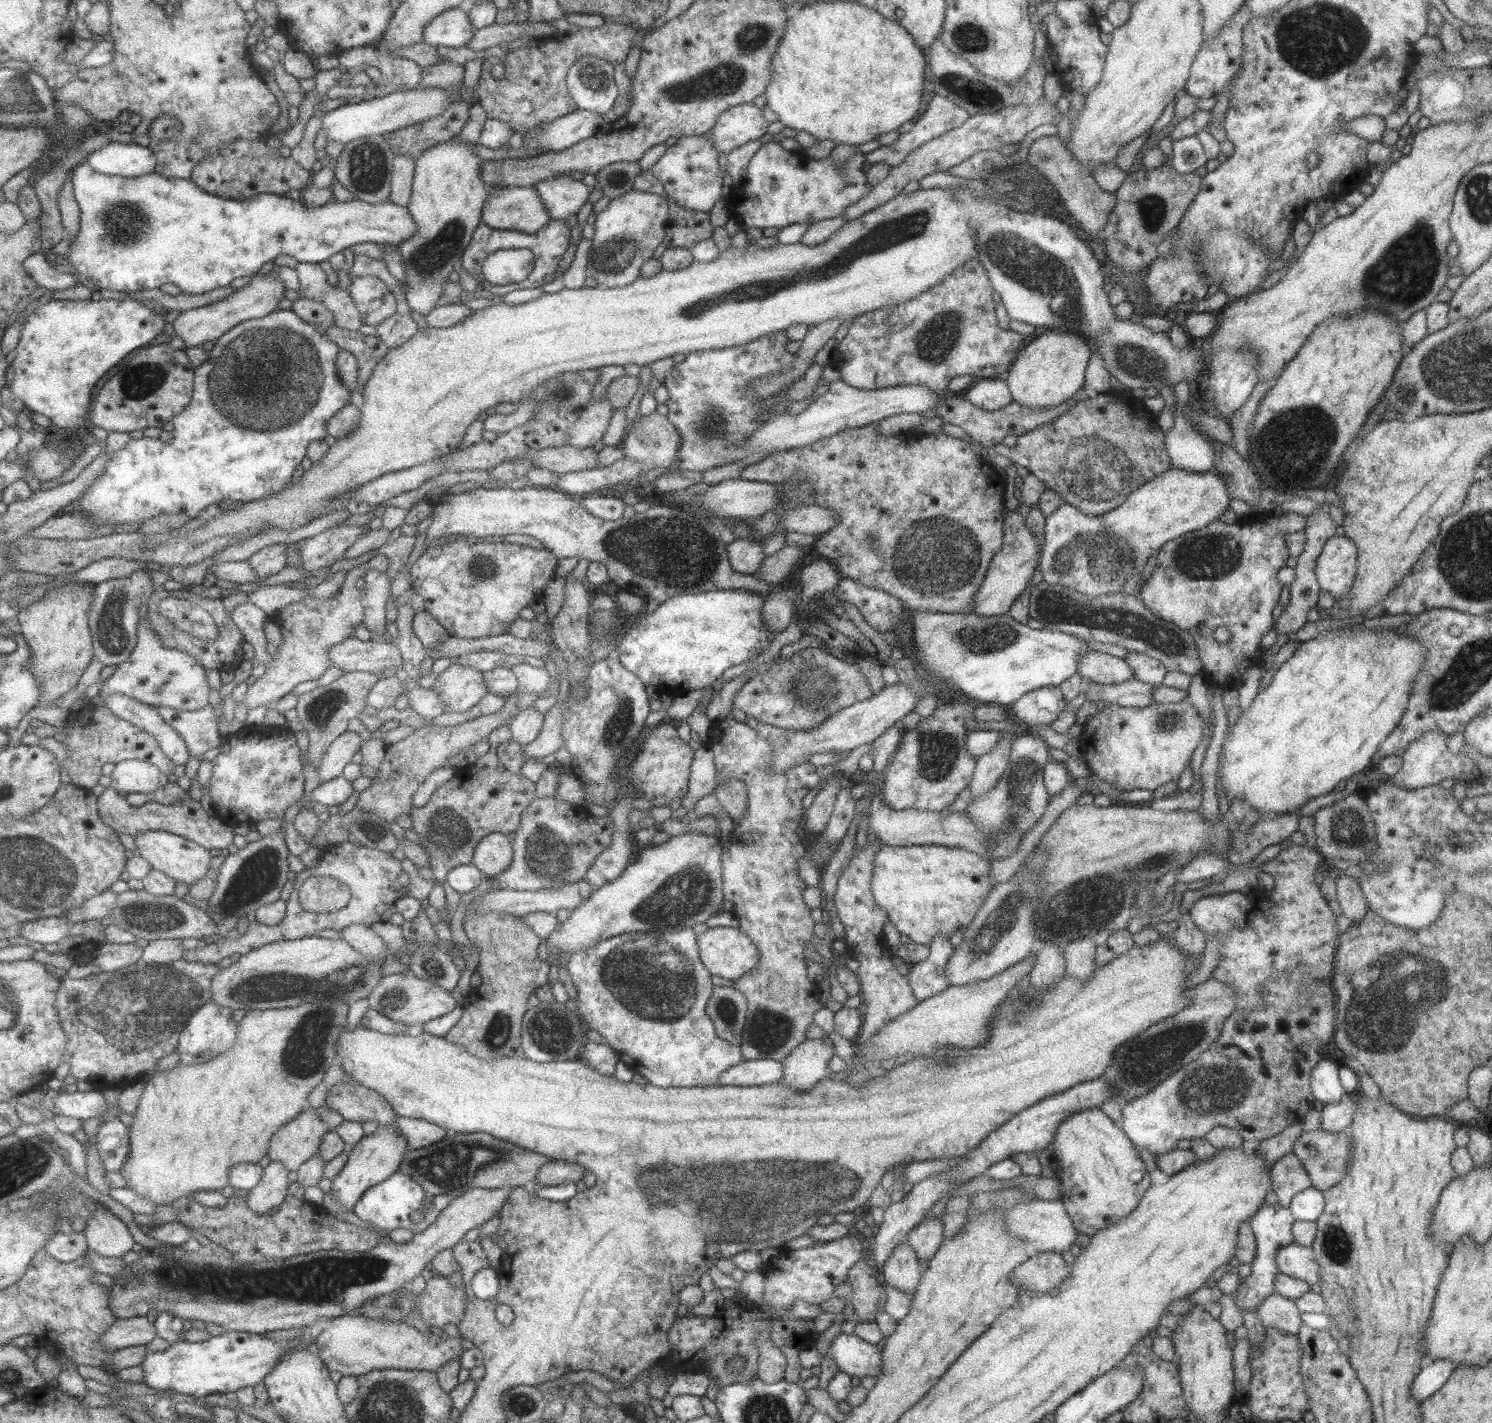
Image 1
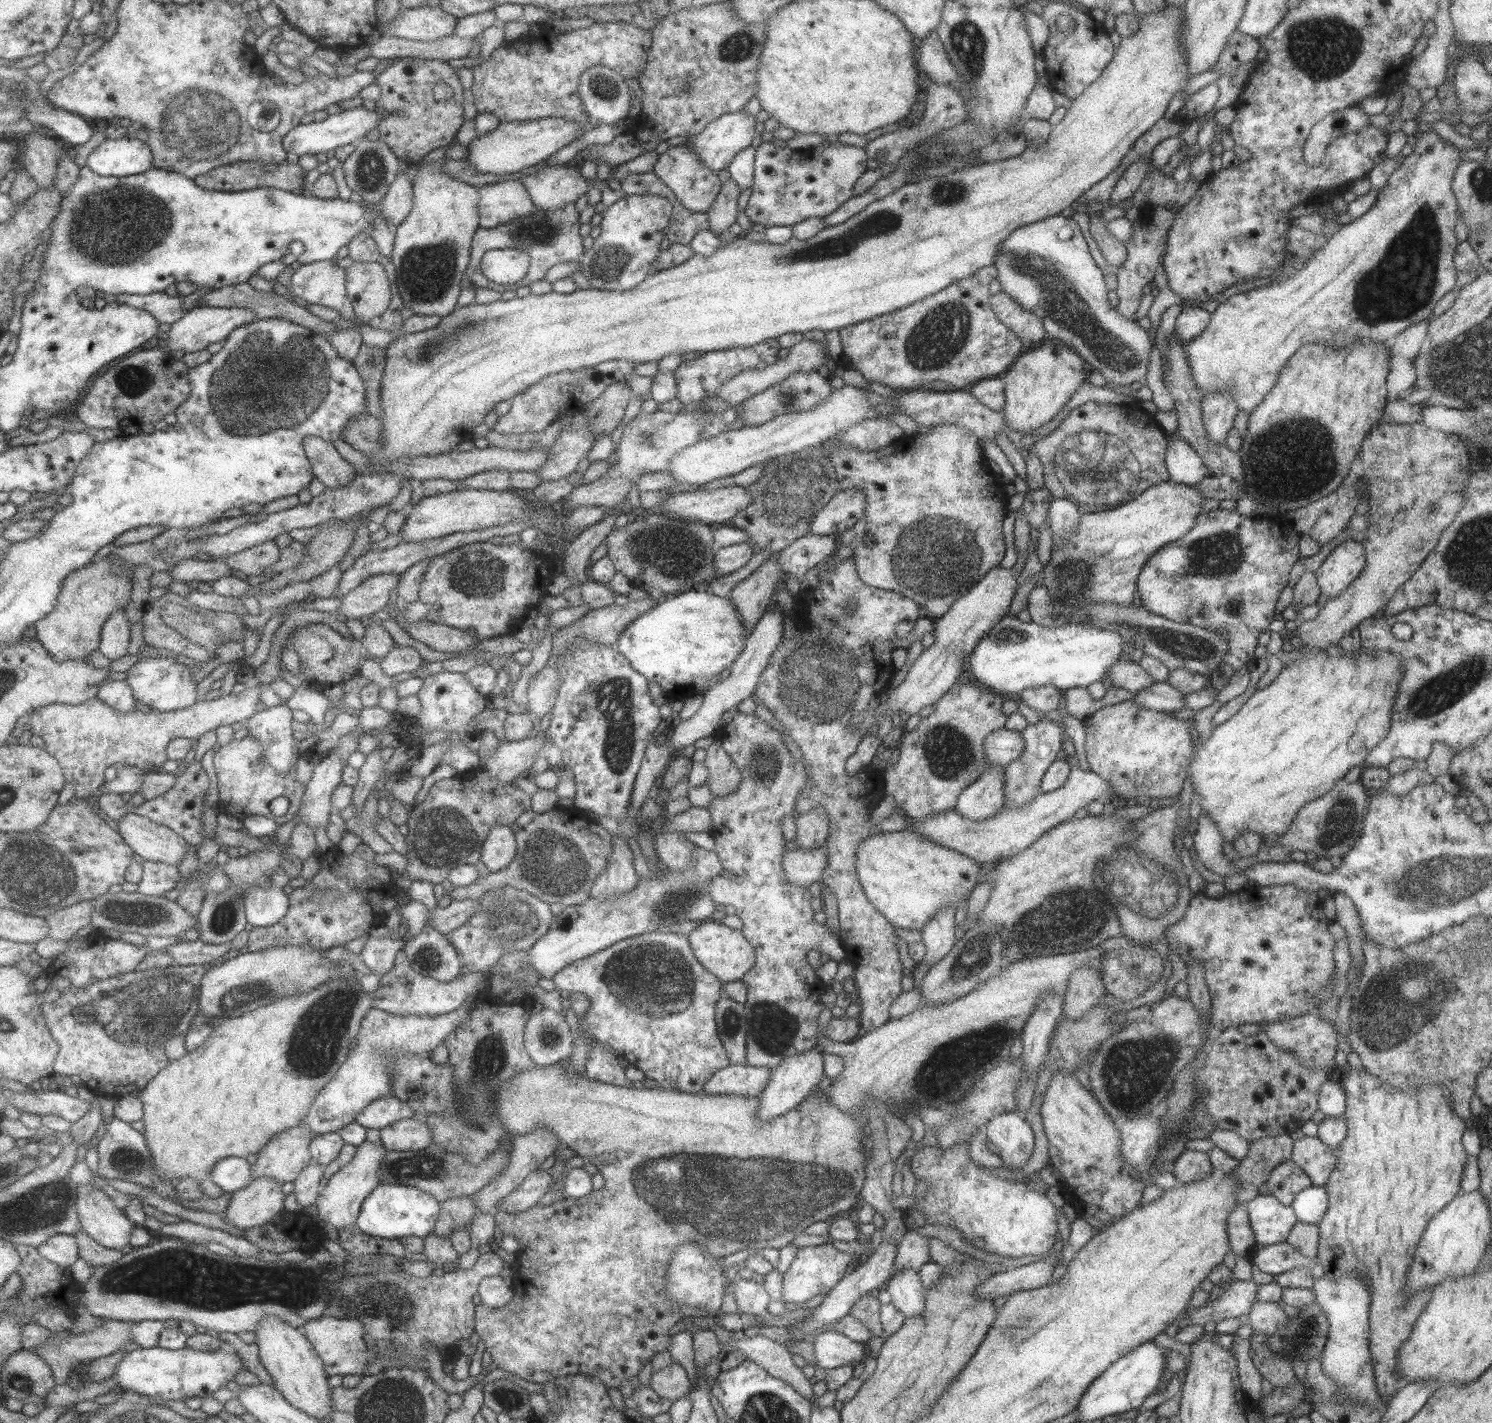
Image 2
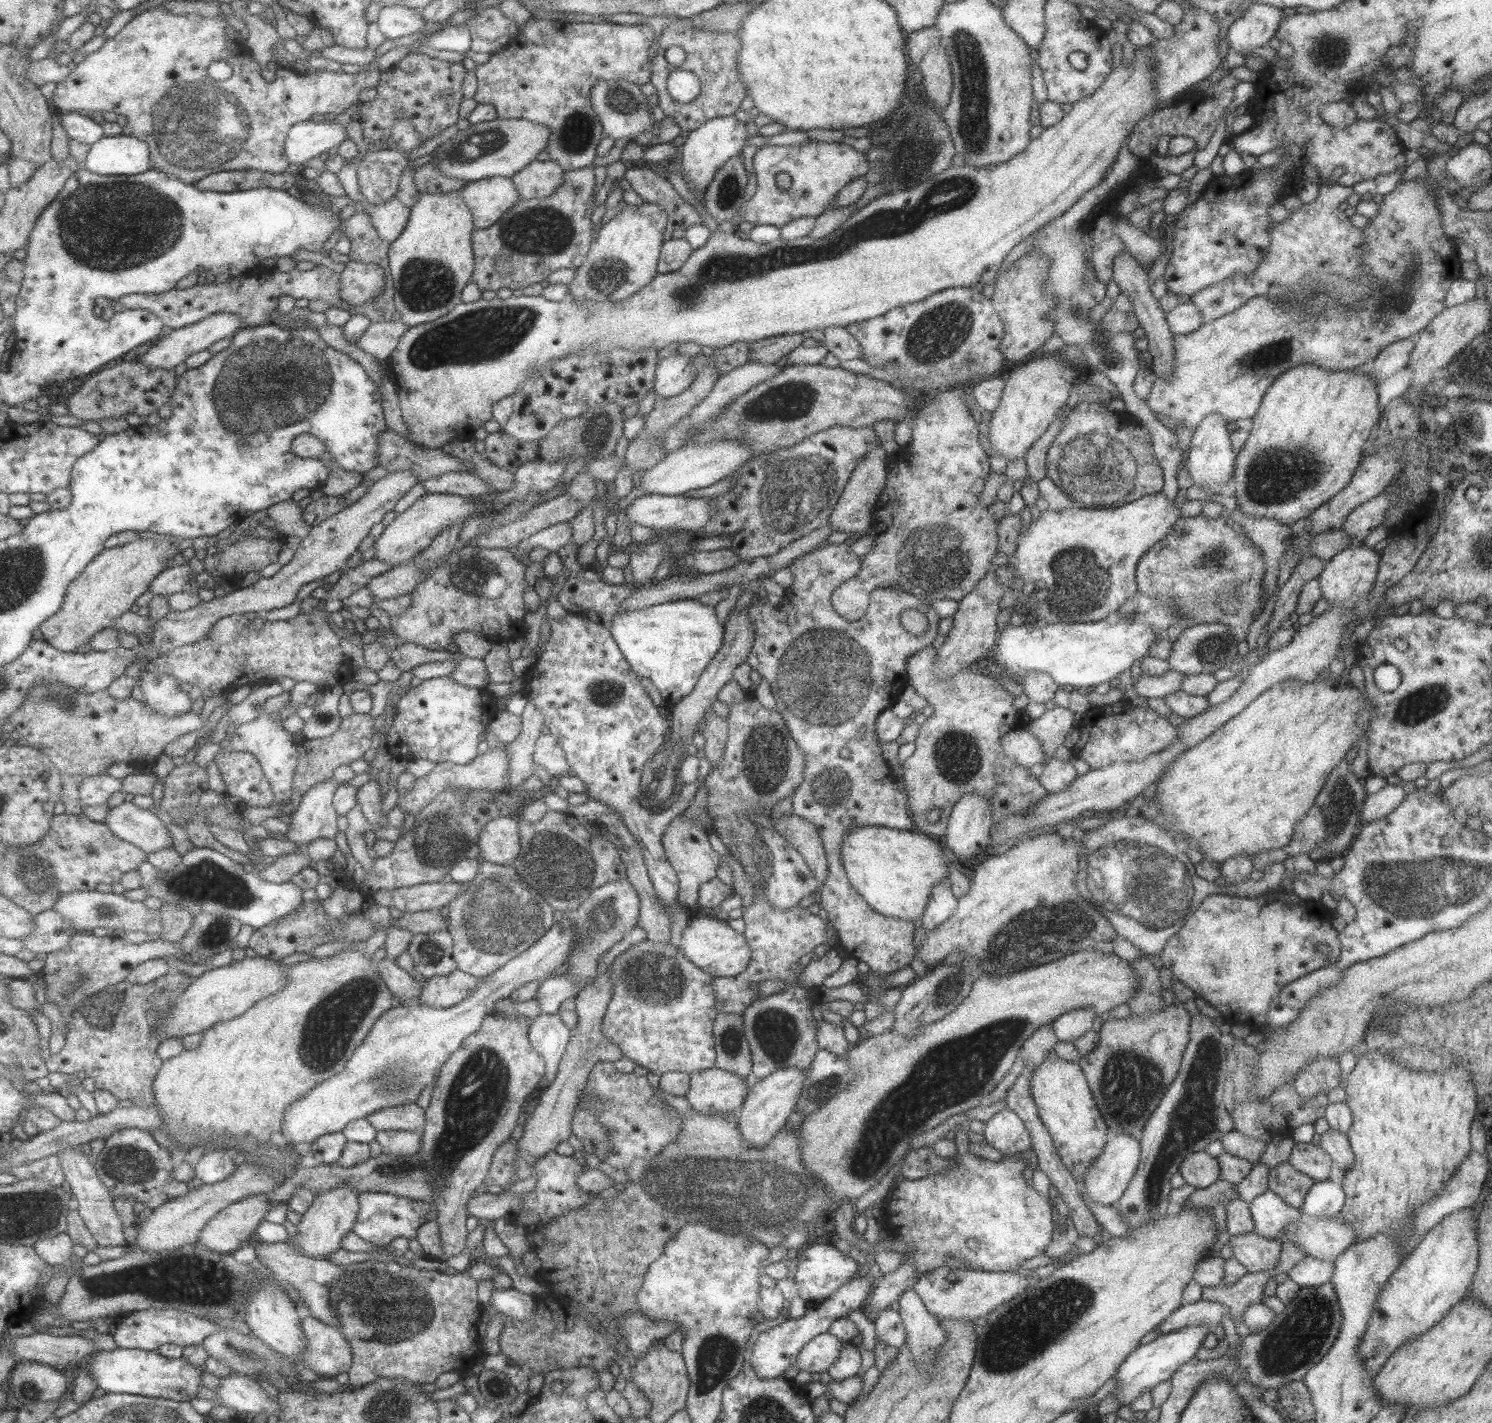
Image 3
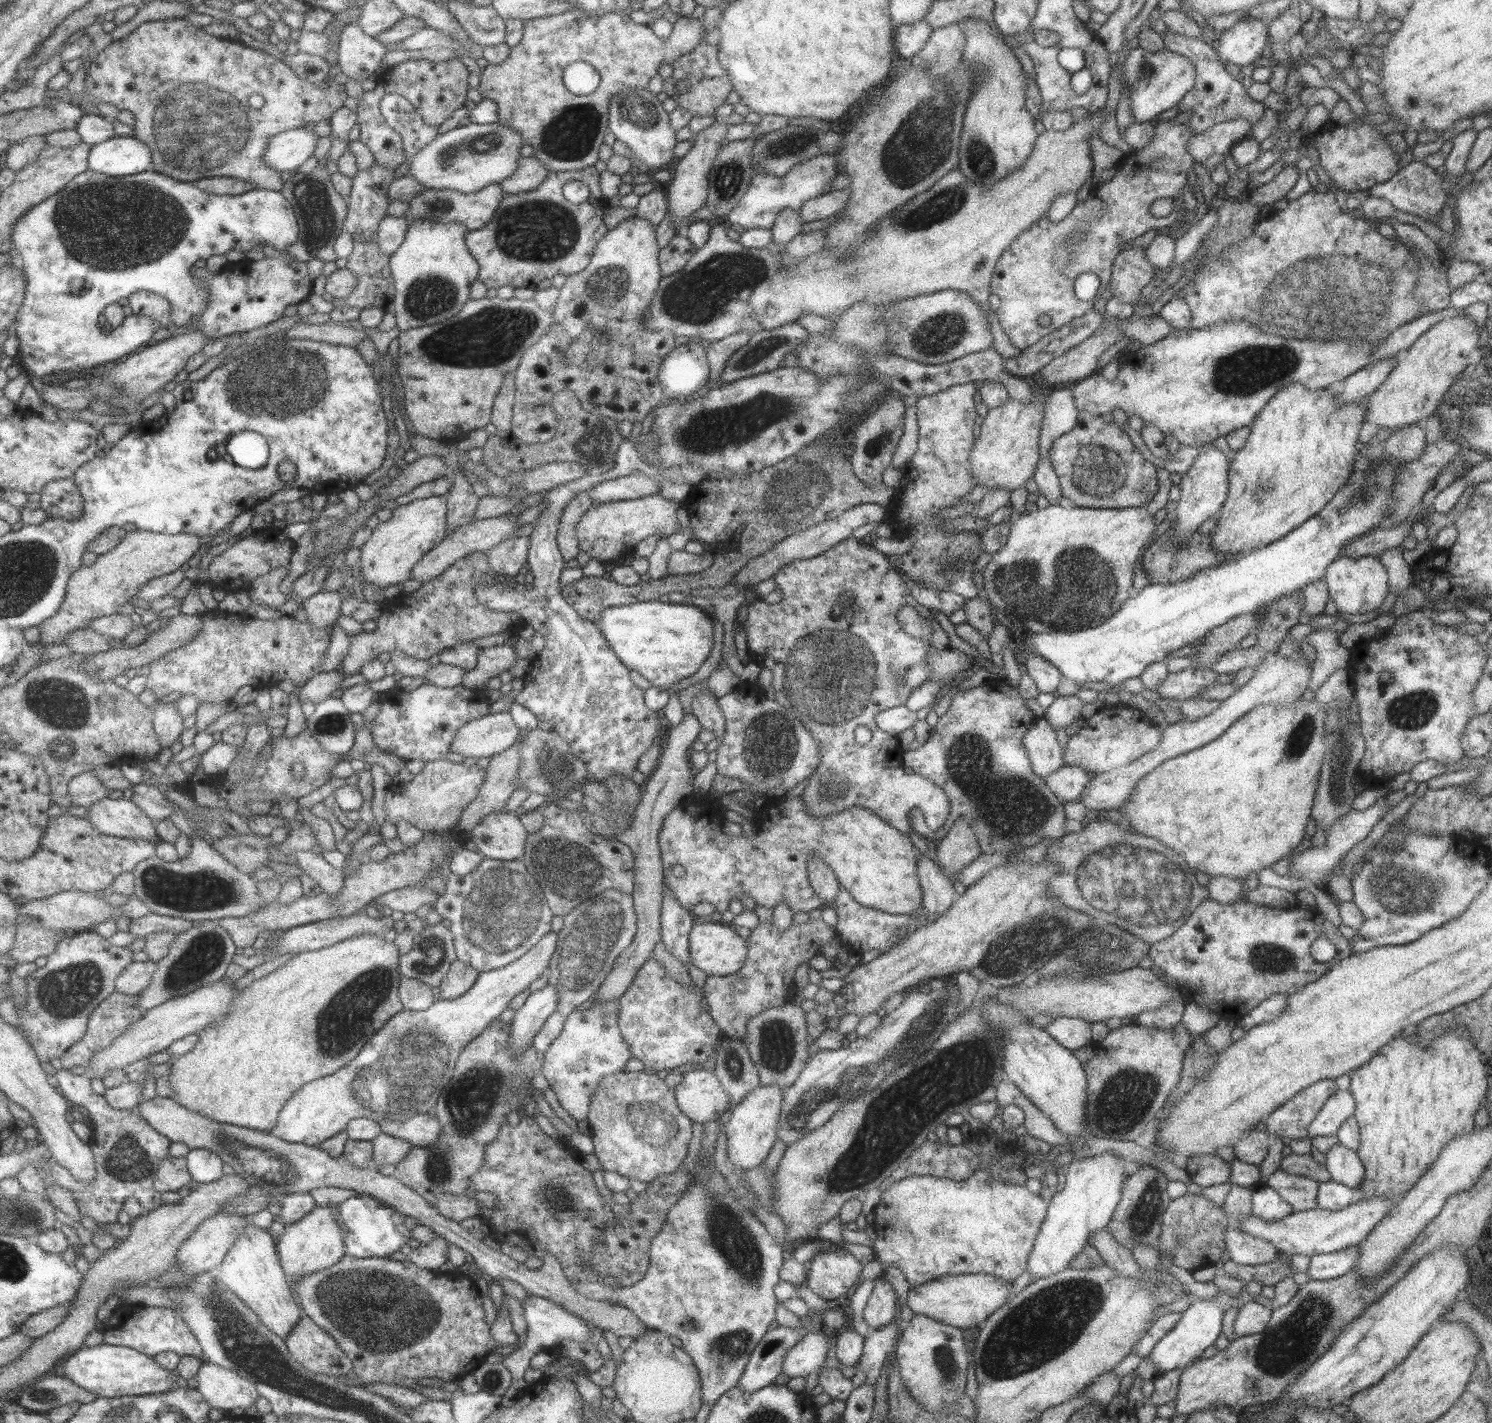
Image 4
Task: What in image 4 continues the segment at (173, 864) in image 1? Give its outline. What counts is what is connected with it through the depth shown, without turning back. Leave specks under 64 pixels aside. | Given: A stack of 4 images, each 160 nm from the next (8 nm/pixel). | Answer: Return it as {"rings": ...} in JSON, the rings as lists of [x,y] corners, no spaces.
{"rings":[[[108,796],[90,806],[89,819],[99,832],[108,836],[161,842],[154,820],[131,799]]]}

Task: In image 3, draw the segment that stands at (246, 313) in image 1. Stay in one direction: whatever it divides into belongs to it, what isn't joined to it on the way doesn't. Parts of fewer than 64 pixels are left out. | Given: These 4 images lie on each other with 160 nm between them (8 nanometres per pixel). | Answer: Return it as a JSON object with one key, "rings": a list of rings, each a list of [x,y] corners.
{"rings":[[[218,312],[216,315],[199,320],[198,323],[172,329],[172,332],[161,339],[156,346],[152,346],[140,358],[140,361],[149,368],[175,369],[177,364],[186,363],[192,355],[211,348],[215,342],[219,342],[222,338],[230,338],[243,324],[244,320],[237,313]]]}

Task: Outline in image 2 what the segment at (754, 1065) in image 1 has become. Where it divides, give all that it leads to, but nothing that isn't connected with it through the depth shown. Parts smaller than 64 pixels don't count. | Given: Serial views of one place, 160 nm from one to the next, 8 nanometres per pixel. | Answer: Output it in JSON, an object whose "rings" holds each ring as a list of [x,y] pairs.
{"rings":[[[729,1064],[714,1072],[701,1091],[759,1097],[769,1080],[771,1069],[747,1064]]]}

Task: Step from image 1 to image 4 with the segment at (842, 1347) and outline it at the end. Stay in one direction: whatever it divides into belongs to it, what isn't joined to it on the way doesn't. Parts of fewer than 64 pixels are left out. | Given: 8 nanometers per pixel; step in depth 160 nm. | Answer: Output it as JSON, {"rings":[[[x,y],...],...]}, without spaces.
{"rings":[[[808,1332],[787,1351],[781,1366],[782,1373],[789,1378],[796,1376],[804,1378],[811,1372],[818,1373],[828,1351],[829,1346],[825,1335]]]}

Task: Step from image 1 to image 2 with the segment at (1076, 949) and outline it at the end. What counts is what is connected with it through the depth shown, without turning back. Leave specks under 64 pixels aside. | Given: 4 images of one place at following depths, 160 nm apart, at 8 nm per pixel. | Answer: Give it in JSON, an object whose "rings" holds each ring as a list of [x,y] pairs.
{"rings":[[[1083,965],[1072,973],[1062,994],[1062,1007],[1066,1017],[1076,1019],[1087,1009],[1093,1008],[1107,992],[1097,969]]]}

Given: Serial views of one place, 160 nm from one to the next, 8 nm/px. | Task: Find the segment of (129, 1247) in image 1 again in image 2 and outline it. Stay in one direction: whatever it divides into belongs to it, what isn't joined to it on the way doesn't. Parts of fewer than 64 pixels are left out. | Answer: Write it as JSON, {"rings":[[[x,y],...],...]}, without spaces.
{"rings":[[[94,1184],[77,1185],[77,1188],[77,1212],[82,1228],[106,1248],[123,1251],[131,1242],[136,1224],[127,1218],[123,1209],[115,1206],[101,1188]]]}

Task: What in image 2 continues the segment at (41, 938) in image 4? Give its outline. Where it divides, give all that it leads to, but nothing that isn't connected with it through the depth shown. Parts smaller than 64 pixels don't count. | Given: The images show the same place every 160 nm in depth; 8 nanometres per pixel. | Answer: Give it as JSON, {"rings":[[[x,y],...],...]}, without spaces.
{"rings":[[[86,900],[47,916],[51,927],[49,937],[61,941],[69,940],[77,930],[92,922],[93,911],[94,902]]]}

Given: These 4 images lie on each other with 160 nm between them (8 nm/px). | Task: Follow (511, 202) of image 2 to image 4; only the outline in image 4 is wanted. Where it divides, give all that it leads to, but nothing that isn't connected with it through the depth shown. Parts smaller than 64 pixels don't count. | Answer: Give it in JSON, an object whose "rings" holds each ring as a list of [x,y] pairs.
{"rings":[[[497,183],[488,184],[477,192],[467,194],[451,189],[426,189],[410,199],[407,203],[408,209],[402,217],[407,226],[411,226],[413,220],[433,220],[443,224],[457,222],[463,224],[467,231],[478,230],[489,223],[504,195],[504,190]]]}

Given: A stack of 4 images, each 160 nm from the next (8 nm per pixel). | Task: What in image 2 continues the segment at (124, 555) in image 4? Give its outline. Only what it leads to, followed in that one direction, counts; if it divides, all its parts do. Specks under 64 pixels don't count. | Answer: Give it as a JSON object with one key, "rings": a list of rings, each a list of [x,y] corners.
{"rings":[[[106,555],[89,567],[71,572],[64,580],[57,606],[43,619],[34,624],[36,637],[54,656],[57,662],[86,660],[100,650],[102,628],[117,609],[125,609],[132,601],[132,574],[134,566],[126,572],[112,572],[118,558]]]}

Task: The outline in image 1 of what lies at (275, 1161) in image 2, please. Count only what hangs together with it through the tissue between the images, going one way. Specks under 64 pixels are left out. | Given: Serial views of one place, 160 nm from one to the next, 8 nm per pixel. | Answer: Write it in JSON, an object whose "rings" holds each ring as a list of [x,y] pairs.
{"rings":[[[312,1107],[305,1108],[271,1135],[267,1156],[271,1161],[281,1161],[287,1172],[297,1170],[305,1160],[318,1152],[321,1137],[327,1131],[328,1128],[317,1116],[316,1110]]]}

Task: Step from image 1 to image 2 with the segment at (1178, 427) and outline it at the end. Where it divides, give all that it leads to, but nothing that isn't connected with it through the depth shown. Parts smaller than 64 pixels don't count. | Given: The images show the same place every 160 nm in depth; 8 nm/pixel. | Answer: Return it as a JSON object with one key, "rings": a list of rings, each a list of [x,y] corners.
{"rings":[[[1175,430],[1168,435],[1164,463],[1168,470],[1169,479],[1175,484],[1197,487],[1208,475],[1203,459],[1194,451],[1194,448],[1185,442]]]}

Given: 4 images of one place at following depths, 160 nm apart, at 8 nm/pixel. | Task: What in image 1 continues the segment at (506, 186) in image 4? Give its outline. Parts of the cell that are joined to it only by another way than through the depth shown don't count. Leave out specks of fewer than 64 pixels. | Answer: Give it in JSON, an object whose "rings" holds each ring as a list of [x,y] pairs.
{"rings":[[[564,174],[534,185],[550,221],[566,221],[585,204],[590,188]]]}

